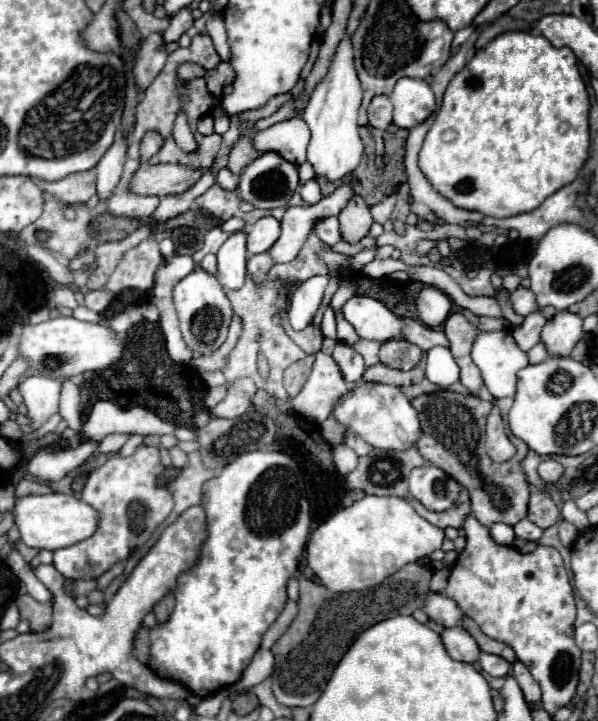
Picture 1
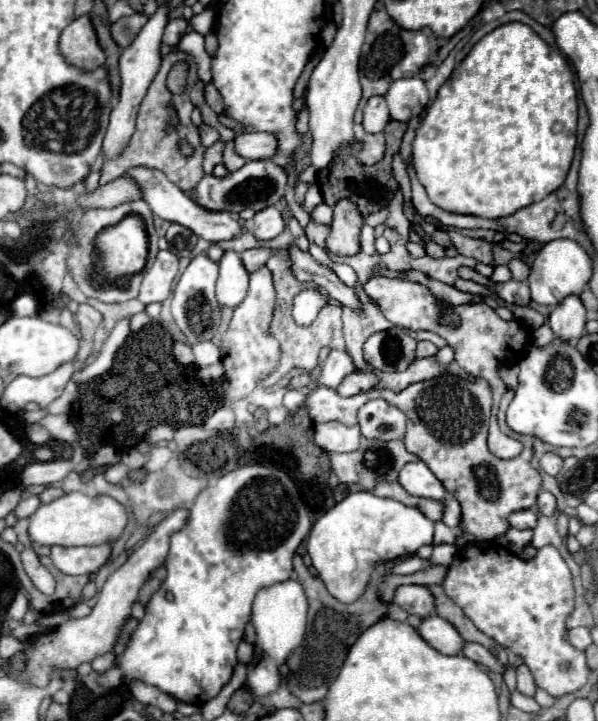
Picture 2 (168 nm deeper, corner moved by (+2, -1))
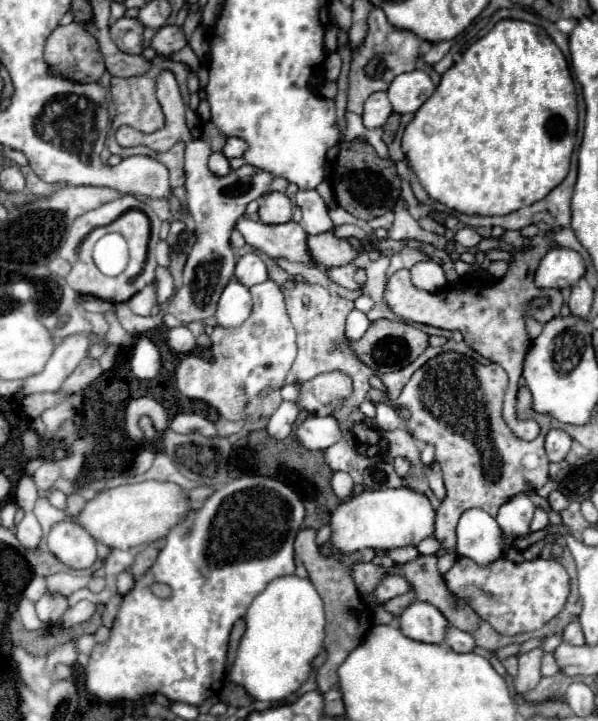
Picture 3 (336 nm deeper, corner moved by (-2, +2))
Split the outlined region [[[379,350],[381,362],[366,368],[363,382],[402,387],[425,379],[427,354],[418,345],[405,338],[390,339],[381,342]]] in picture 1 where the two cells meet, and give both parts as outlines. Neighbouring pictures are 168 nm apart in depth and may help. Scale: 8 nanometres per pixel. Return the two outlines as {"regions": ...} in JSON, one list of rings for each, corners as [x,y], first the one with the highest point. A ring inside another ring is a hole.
{"regions":[[[[405,338],[390,339],[380,343],[379,360],[386,367],[408,371],[418,365],[421,355],[424,354],[418,345]]],[[[422,354],[421,361],[419,361],[418,365],[408,371],[391,369],[382,364],[382,362],[376,363],[376,365],[366,368],[362,375],[362,381],[365,383],[395,385],[396,387],[410,386],[415,383],[420,383],[422,379],[425,379],[426,359],[427,354]]]]}

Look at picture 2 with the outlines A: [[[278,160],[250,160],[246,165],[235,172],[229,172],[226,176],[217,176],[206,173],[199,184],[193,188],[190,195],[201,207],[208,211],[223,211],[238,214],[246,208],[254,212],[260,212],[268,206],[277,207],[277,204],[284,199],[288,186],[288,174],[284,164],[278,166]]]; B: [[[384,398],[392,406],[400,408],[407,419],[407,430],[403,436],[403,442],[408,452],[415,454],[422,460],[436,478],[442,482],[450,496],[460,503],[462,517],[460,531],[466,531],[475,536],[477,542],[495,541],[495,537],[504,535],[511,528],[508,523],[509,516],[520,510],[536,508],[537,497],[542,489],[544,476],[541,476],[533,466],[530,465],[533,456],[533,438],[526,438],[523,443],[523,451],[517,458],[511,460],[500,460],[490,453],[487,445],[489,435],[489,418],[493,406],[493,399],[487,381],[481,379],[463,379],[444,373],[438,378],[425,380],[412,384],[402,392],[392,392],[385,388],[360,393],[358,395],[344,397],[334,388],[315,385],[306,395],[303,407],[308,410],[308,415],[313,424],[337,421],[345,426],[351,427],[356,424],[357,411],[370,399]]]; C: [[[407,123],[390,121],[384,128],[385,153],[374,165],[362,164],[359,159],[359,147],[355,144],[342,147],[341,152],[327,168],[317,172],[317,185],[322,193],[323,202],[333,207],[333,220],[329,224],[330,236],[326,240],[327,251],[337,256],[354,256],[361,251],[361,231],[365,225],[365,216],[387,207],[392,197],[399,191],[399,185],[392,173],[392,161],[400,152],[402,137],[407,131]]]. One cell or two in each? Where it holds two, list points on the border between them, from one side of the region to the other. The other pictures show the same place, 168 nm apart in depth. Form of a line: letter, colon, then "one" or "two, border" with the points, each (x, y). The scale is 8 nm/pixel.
A: one
B: one
C: two, border (332, 206), (340, 198), (351, 199), (364, 217)

